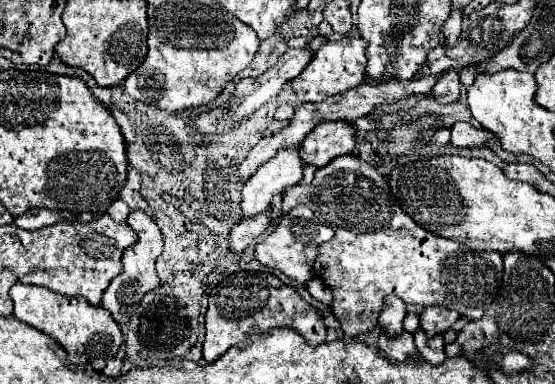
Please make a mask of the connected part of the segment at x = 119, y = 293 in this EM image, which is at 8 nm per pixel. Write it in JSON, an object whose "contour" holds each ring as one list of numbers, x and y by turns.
{"contour":[[141,210,131,212,129,218,127,218,127,224,137,232,139,242,135,246,131,246,123,254,123,272,117,278,113,278,113,282,109,284,109,288,105,290,105,294,101,298,101,306,111,312,113,320,119,326,127,326,129,320,131,320,131,316,133,316,133,310,139,306,141,298,149,290,155,290,161,284,161,280,159,280,159,276,155,272,155,260,163,252,163,236,161,236,161,230,157,228,155,220,149,214,141,212]]}

